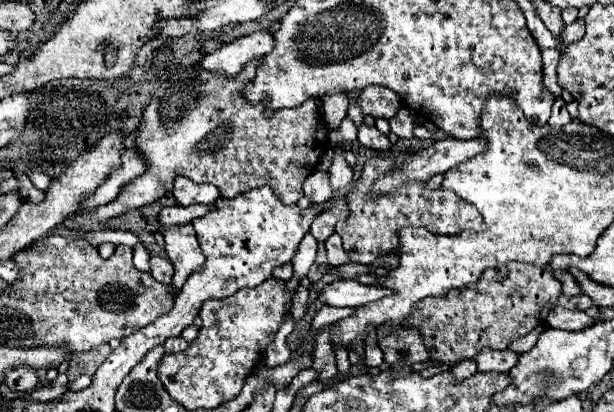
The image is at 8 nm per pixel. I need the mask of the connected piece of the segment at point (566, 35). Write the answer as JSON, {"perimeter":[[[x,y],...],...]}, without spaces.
{"perimeter":[[[576,20],[570,26],[564,26],[564,30],[560,32],[560,38],[564,44],[572,44],[576,40],[580,40],[584,36],[584,20]]]}

